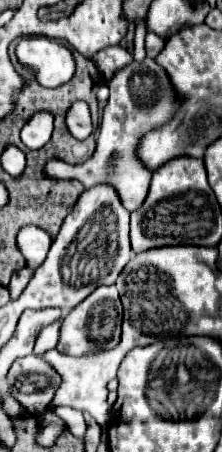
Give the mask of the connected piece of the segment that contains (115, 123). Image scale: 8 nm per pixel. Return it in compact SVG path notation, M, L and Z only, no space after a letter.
M146 57L144 63L134 61L122 71L118 71L114 79L108 83L108 87L110 87L110 99L102 113L94 157L82 165L68 165L64 161L52 159L48 163L48 175L78 179L86 189L90 189L92 185L106 183L114 187L124 209L132 213L144 203L152 179L152 171L146 165L138 165L140 159L136 157L136 149L140 145L140 139L146 133L166 125L166 121L170 121L178 111L182 99L176 93L174 85L170 83L170 77L164 71L164 67L160 67L150 57Z

